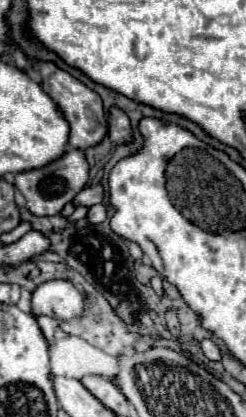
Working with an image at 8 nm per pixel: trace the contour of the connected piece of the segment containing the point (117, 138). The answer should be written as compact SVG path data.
M111 108L111 120L109 120L109 140L113 144L127 144L131 142L133 132L131 132L131 122L127 114L119 108Z

